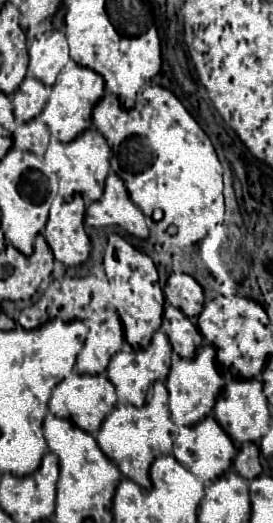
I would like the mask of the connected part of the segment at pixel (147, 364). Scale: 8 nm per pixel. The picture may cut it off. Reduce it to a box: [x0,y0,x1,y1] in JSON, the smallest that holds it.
[106,331,170,407]

